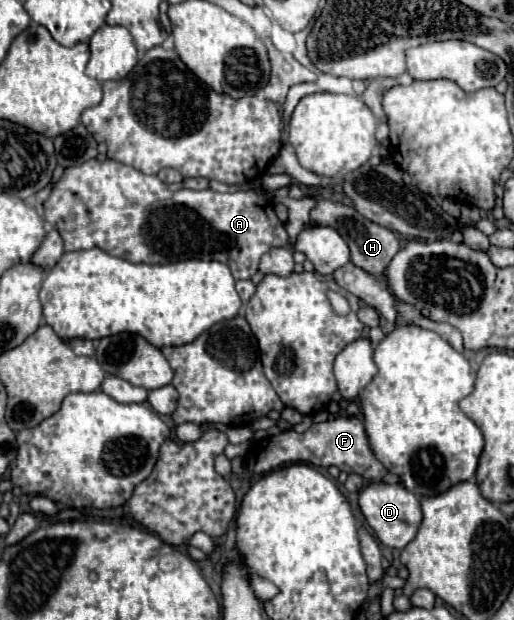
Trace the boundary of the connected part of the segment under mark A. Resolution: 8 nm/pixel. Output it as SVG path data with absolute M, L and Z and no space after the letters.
M89 159L79 167L67 167L63 177L55 183L53 193L43 203L45 219L59 231L65 251L79 251L99 247L109 255L131 263L151 263L165 265L185 259L215 259L227 263L235 279L251 279L257 273L259 259L275 245L287 245L289 235L285 225L277 219L273 201L255 189L235 191L235 193L217 193L211 189L193 191L177 189L169 191L161 181L149 181L149 175L107 159L105 163Z

